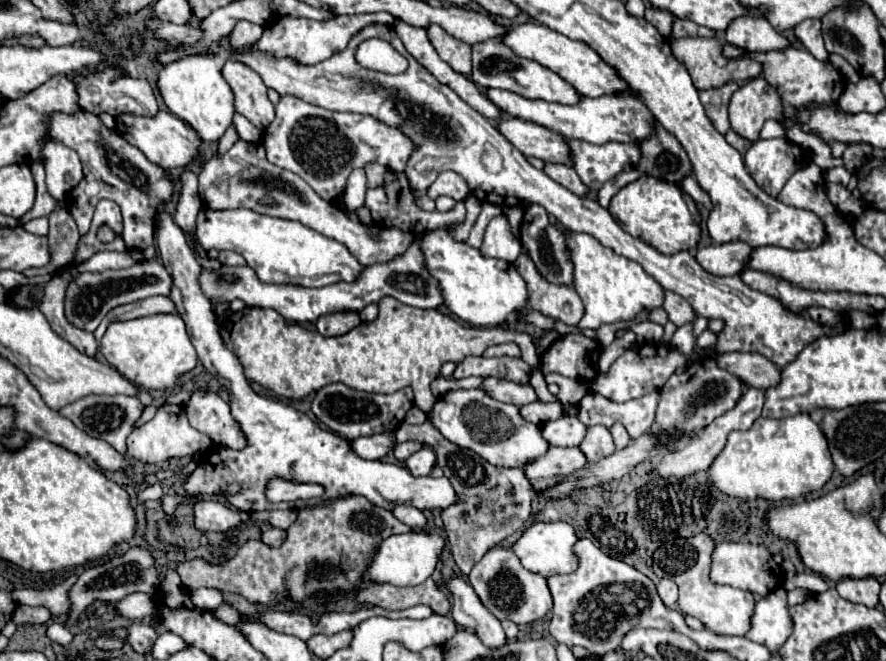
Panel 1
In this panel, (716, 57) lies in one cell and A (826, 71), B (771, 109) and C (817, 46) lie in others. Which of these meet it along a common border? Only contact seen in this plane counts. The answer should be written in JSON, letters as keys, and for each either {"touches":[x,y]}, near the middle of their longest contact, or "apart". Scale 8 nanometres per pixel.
{"A":{"touches":[758,61]},"B":{"touches":[751,79]},"C":"apart"}

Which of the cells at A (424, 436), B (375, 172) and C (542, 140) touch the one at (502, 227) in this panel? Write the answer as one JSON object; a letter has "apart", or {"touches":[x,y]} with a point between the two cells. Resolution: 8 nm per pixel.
{"A":"apart","B":"apart","C":"apart"}

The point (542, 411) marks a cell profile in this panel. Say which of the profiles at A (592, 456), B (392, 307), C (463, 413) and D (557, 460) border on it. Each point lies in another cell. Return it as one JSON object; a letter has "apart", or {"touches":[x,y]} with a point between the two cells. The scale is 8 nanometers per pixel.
{"A":"apart","B":{"touches":[546,401]},"C":{"touches":[527,420]},"D":"apart"}

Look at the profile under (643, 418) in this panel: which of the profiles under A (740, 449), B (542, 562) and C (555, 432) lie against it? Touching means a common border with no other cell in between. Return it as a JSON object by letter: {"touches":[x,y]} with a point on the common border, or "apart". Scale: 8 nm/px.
{"A":"apart","B":"apart","C":{"touches":[580,420]}}

